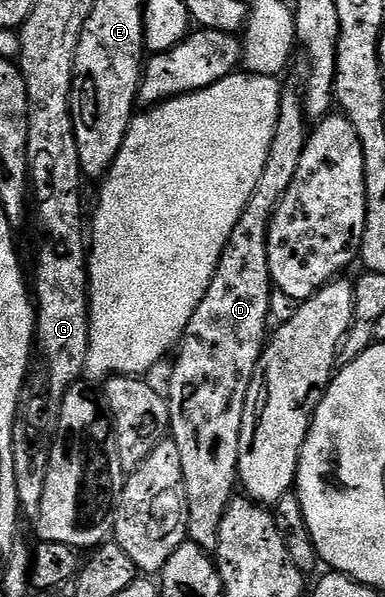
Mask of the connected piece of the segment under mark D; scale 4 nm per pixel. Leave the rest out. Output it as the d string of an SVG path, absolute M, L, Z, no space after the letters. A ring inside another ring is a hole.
M287 85L282 91L276 132L272 136L272 148L268 148L264 172L260 172L260 180L256 180L256 188L242 210L236 228L232 228L232 236L208 284L208 292L204 292L204 300L200 300L196 312L192 312L192 320L188 320L188 328L176 347L178 359L174 362L168 389L168 434L176 448L180 448L189 541L208 552L217 551L220 522L240 486L238 457L244 404L268 341L266 326L271 325L270 221L284 192L288 192L292 185L296 168L300 168L300 156L304 156L307 137L308 119L303 91Z

